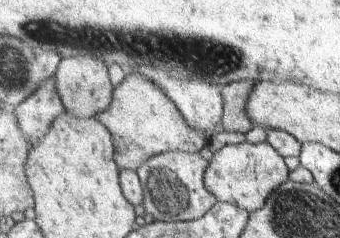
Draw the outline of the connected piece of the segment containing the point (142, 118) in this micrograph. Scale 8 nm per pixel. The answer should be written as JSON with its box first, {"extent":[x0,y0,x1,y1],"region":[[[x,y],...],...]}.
{"extent":[96,73,212,171],"region":[[[130,73],[116,86],[108,110],[96,118],[111,130],[115,141],[115,159],[120,169],[137,171],[146,161],[170,151],[191,151],[200,154],[212,142],[211,135],[196,130],[172,102],[171,95],[145,74]]]}

